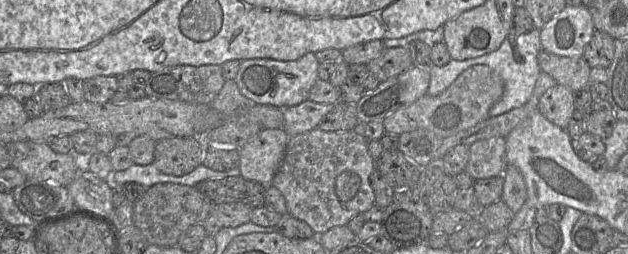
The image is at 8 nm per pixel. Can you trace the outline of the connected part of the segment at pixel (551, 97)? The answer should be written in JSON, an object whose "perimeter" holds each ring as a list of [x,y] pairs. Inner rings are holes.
{"perimeter":[[[556,84],[548,89],[538,100],[538,111],[557,126],[567,129],[576,110],[573,91]]]}

